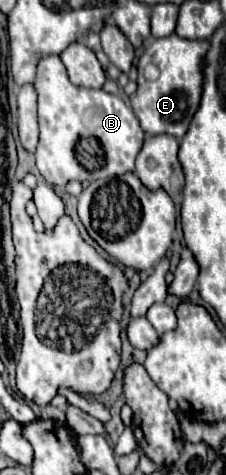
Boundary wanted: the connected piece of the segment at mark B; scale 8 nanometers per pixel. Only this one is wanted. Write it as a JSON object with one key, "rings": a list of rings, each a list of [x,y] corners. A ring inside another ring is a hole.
{"rings":[[[58,55],[40,61],[34,85],[38,91],[40,123],[36,167],[48,185],[64,187],[72,179],[96,181],[134,171],[134,159],[146,133],[134,111],[118,95],[72,85]]]}

